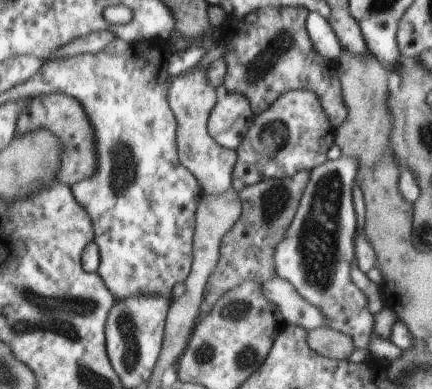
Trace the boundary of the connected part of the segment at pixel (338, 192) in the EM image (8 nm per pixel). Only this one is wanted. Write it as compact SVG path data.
M343 154L339 159L328 159L320 167L313 169L311 180L302 196L291 228L285 240L276 249L275 255L277 276L295 286L305 301L309 301L322 310L326 318L325 327L350 335L356 349L368 348L376 325L375 316L367 307L368 299L350 278L350 267L355 259L354 233L356 232L356 212L352 200L352 189L358 172L358 160Z

